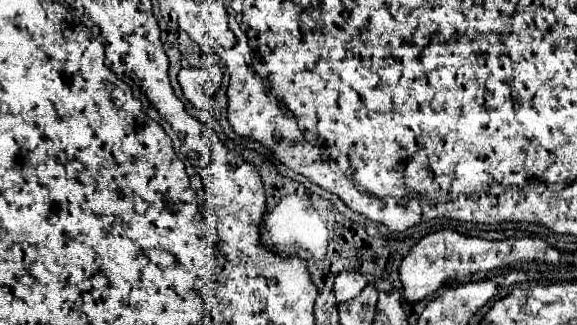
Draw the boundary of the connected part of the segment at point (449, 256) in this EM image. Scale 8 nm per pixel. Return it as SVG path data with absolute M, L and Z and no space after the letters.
M438 230L424 236L412 250L402 258L398 274L404 288L404 298L414 304L430 294L434 294L446 280L470 276L474 272L486 272L494 268L510 268L518 262L544 262L544 264L558 264L560 252L548 246L544 240L538 238L508 238L508 240L482 240L462 236L456 230Z

